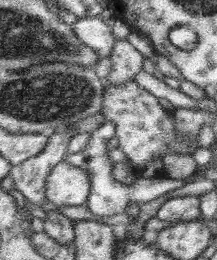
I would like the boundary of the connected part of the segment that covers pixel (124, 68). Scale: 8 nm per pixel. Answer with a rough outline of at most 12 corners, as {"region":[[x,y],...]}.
{"region":[[125,38],[110,55],[109,84],[123,84],[141,70],[143,55]]}

